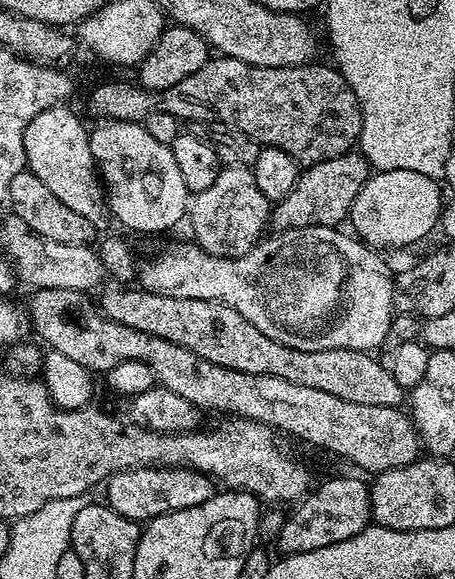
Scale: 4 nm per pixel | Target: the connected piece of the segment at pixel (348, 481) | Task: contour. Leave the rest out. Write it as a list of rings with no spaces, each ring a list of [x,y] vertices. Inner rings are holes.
[[[330,478],[319,490],[318,487],[311,489],[291,510],[294,511],[289,511],[284,528],[280,528],[276,539],[281,553],[299,554],[328,548],[328,544],[340,544],[371,525],[370,486],[358,478]]]

